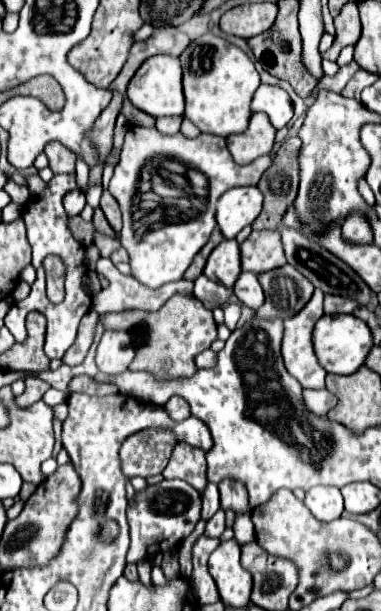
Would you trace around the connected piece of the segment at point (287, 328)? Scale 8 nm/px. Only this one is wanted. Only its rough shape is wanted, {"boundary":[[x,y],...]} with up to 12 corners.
{"boundary":[[324,294],[284,320],[282,356],[304,388],[324,388],[312,330]]}

